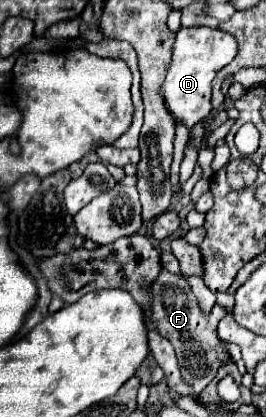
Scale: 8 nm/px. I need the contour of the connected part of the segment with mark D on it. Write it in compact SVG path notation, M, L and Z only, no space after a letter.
M190 27L180 29L176 33L176 41L172 47L172 61L166 71L166 79L162 83L162 99L166 109L170 111L176 123L192 129L196 123L208 119L210 105L210 85L216 73L228 65L236 55L236 39L220 29L210 27Z

